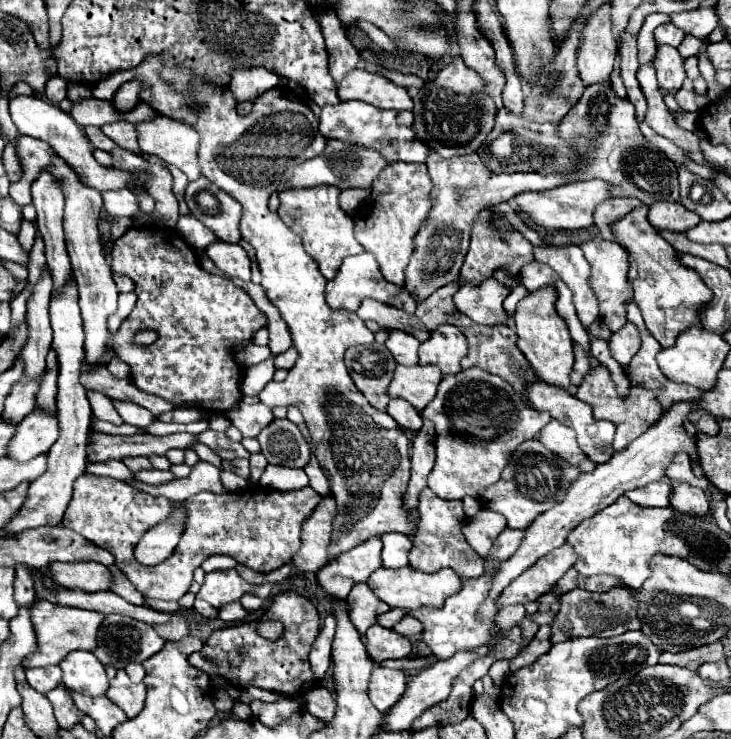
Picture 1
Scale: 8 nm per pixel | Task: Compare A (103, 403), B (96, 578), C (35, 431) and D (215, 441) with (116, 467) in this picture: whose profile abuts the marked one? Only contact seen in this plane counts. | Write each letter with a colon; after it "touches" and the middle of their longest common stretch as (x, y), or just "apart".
A: apart
B: apart
C: apart
D: apart

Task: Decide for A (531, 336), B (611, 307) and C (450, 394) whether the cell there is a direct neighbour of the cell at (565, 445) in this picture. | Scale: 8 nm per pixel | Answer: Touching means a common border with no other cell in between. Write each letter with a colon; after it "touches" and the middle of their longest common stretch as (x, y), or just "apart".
A: apart
B: apart
C: touches (542, 428)

